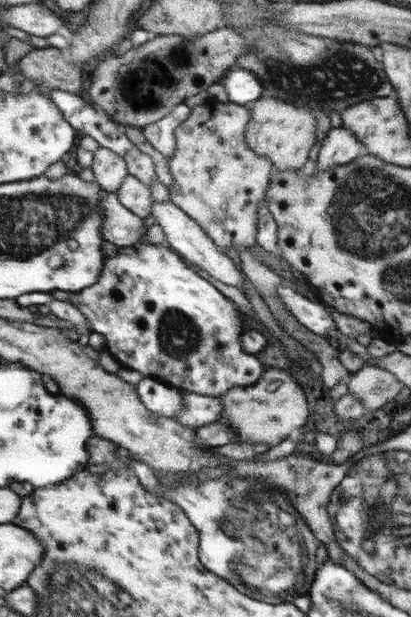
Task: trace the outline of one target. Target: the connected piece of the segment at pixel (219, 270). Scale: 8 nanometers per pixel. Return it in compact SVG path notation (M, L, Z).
M171 200L169 202L154 202L153 204L153 217L156 218L157 225L159 225L165 233L165 242L169 243L175 248L182 257L197 265L200 269L206 271L213 278L233 287L238 288L240 291L245 287L245 273L239 269L237 263L227 257L215 242L211 239L203 227L197 223L188 213L185 213L177 204Z

